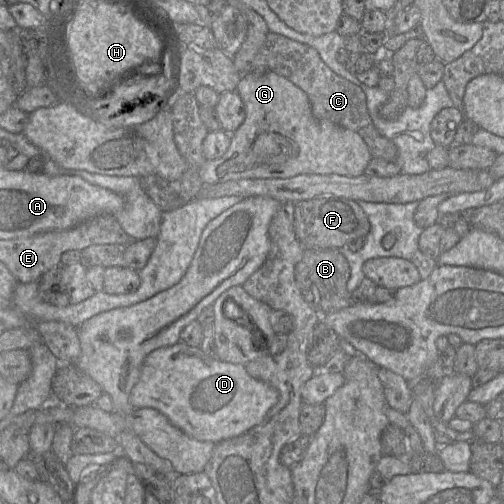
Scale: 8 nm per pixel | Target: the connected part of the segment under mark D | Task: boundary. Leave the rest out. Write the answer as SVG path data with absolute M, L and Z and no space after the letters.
M183 342L152 351L142 363L140 376L131 390L132 409L152 408L188 436L199 441L218 443L240 436L258 425L278 401L278 392L268 383L250 376L246 366L221 361L206 355L200 347Z

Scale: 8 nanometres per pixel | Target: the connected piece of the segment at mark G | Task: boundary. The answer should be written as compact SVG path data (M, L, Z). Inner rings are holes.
M264 72L264 73L245 73L242 77L235 90L241 97L245 105L245 119L240 127L234 131L231 136L231 143L228 150L224 155L217 159L206 160L200 169L200 178L203 184L216 184L221 181L239 180L239 179L266 179L266 178L291 178L301 174L336 174L347 177L357 177L365 173L365 169L369 164L372 156L368 150L367 145L359 134L352 130L338 126L336 124L320 121L316 119L312 113L311 105L307 94L299 87L294 85L288 79L277 75L275 72Z

